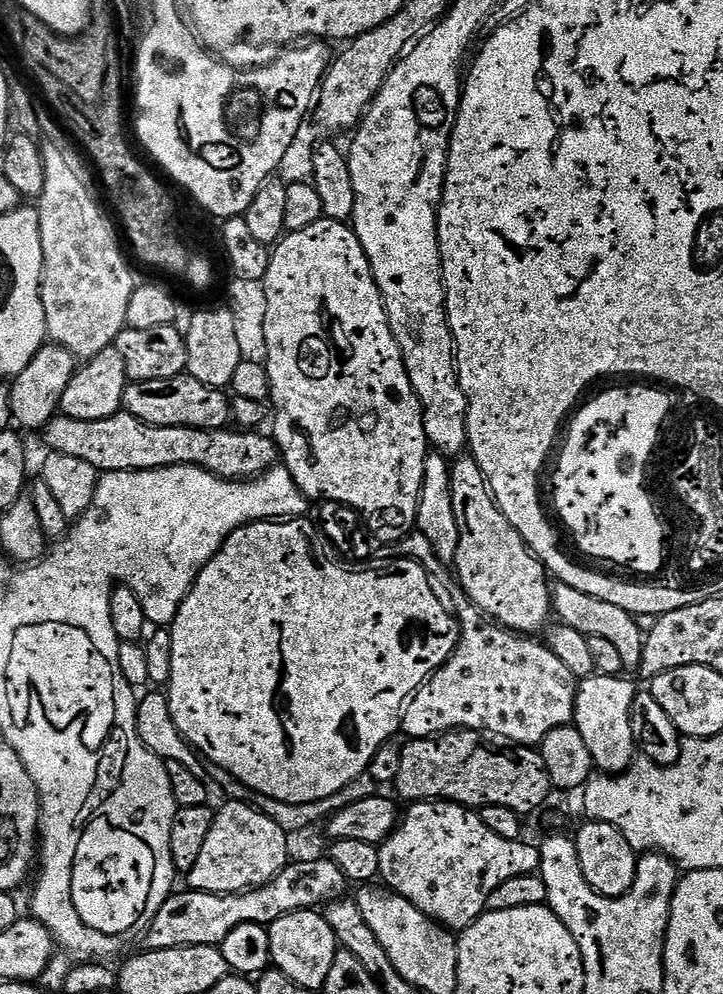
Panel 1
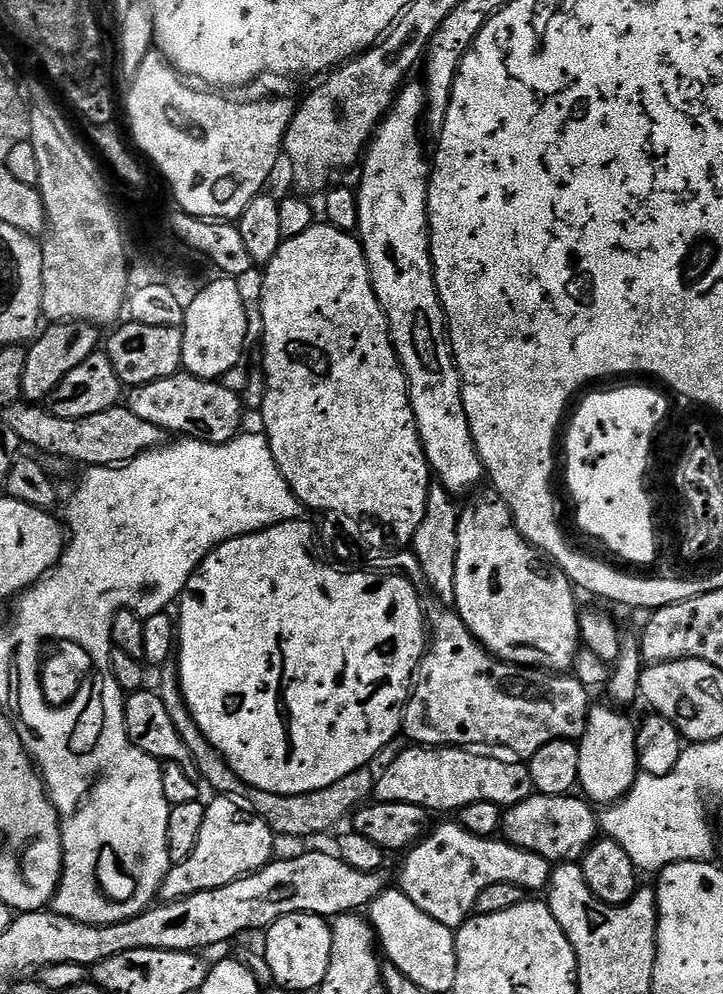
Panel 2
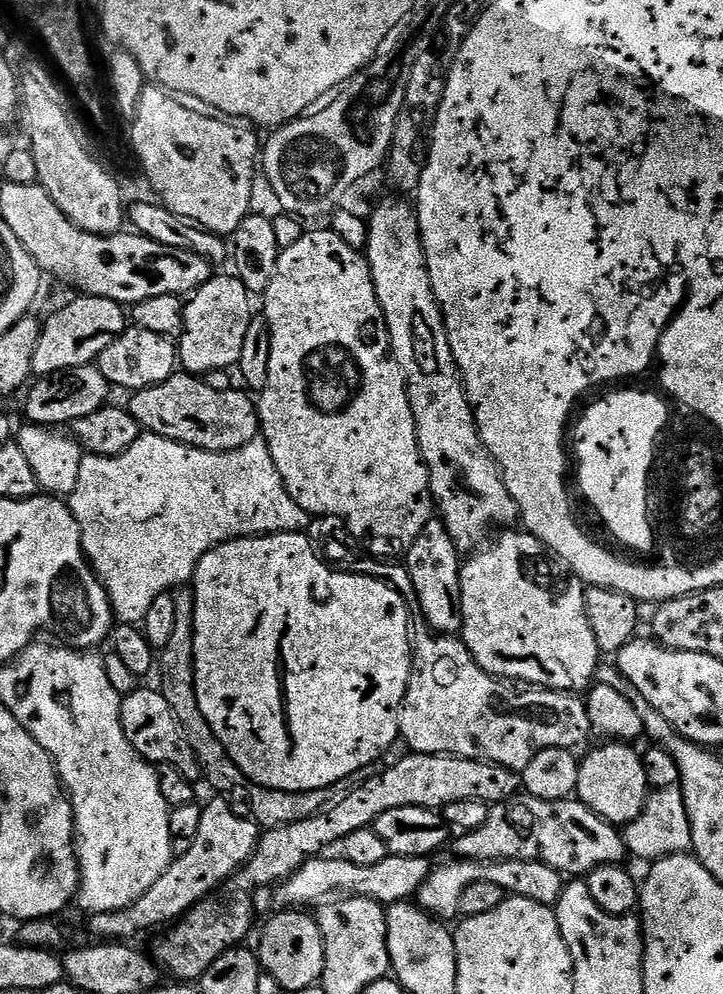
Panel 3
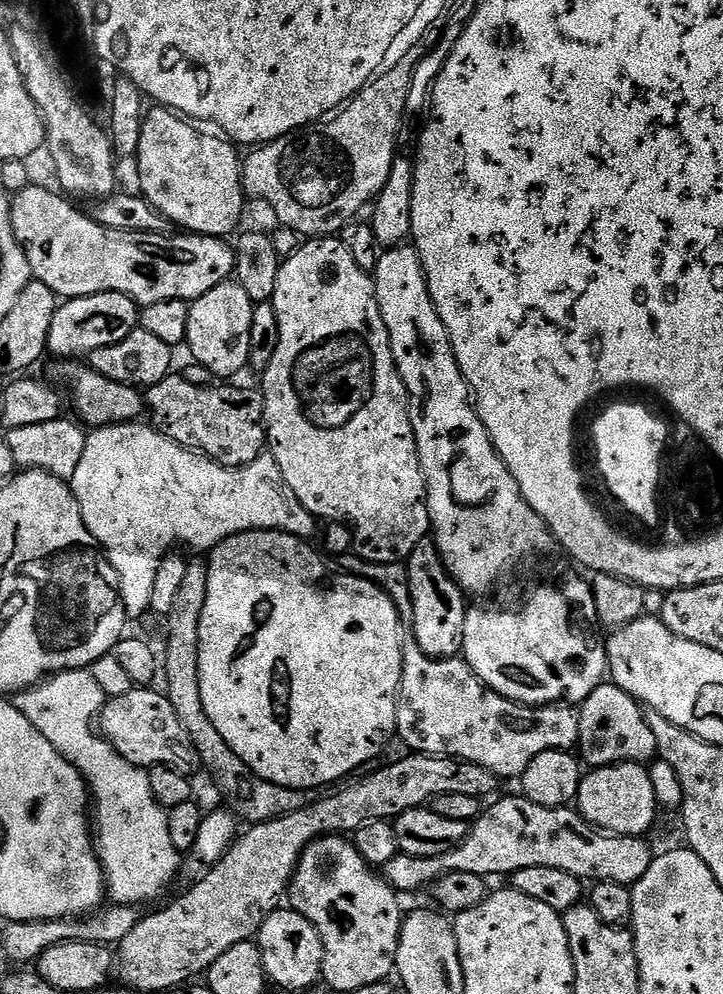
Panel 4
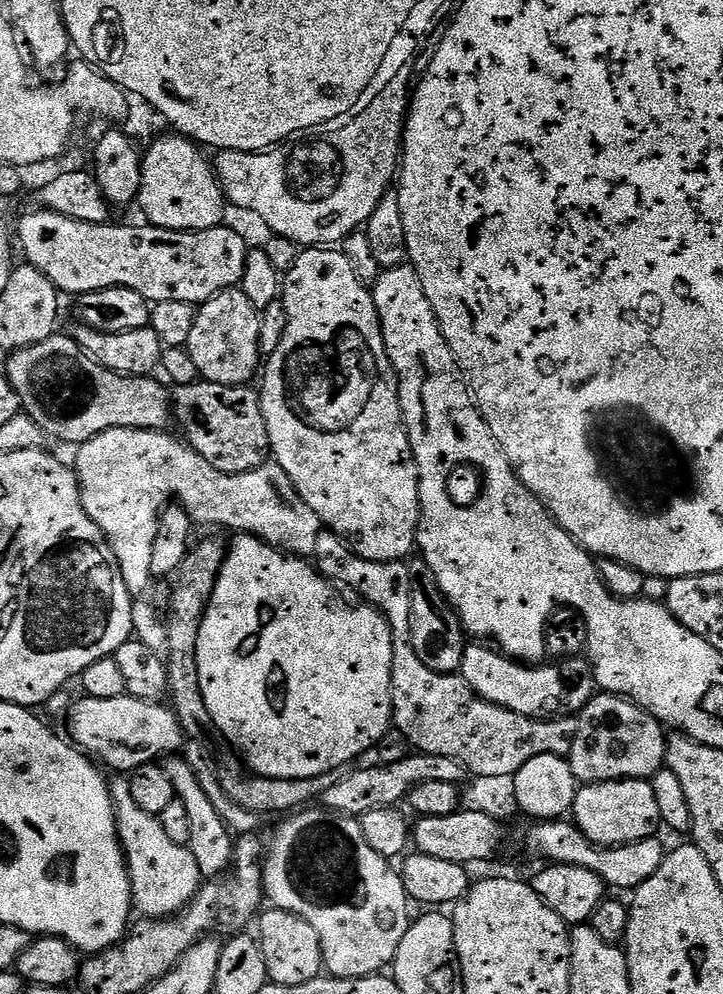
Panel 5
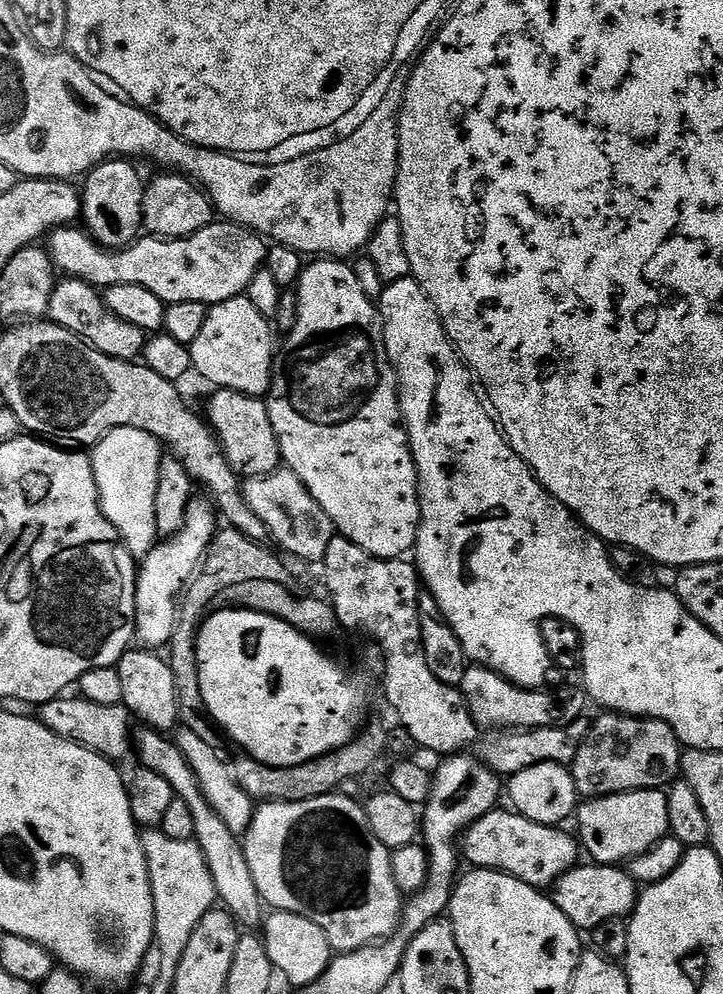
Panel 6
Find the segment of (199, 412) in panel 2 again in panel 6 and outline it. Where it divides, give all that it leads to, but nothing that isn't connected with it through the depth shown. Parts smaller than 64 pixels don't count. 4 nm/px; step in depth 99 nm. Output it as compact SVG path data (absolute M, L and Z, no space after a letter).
M216 388L208 400L207 423L220 441L226 462L244 480L269 476L281 467L280 443L270 422L268 405L259 396L247 396L229 388Z

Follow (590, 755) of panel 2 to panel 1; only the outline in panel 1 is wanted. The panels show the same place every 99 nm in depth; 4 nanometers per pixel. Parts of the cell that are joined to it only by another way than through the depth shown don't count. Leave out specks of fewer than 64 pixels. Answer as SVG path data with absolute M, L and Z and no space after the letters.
M590 675L576 685L576 718L574 727L586 746L590 746L592 763L601 773L619 774L632 765L638 749L634 730L630 730L630 710L638 691L623 675Z

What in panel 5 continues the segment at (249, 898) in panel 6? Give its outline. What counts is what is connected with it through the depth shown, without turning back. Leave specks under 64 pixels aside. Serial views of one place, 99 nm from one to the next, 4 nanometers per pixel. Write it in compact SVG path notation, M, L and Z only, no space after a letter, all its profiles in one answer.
M173 754L163 761L162 767L173 783L178 799L190 817L190 842L188 847L198 862L198 870L201 877L215 878L225 875L231 869L236 855L236 840L233 831L228 827L226 821L220 817L218 810L214 808L213 802L207 797L202 782L199 781L197 773L184 758Z

